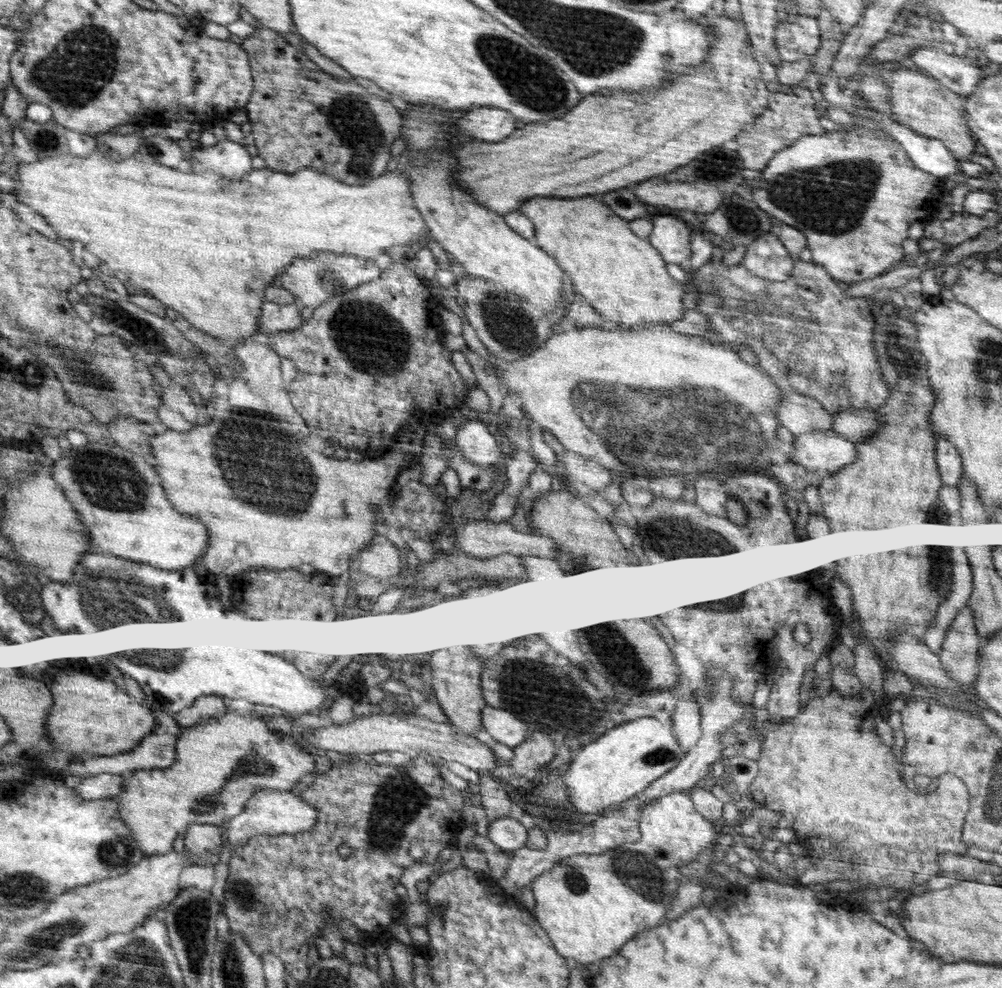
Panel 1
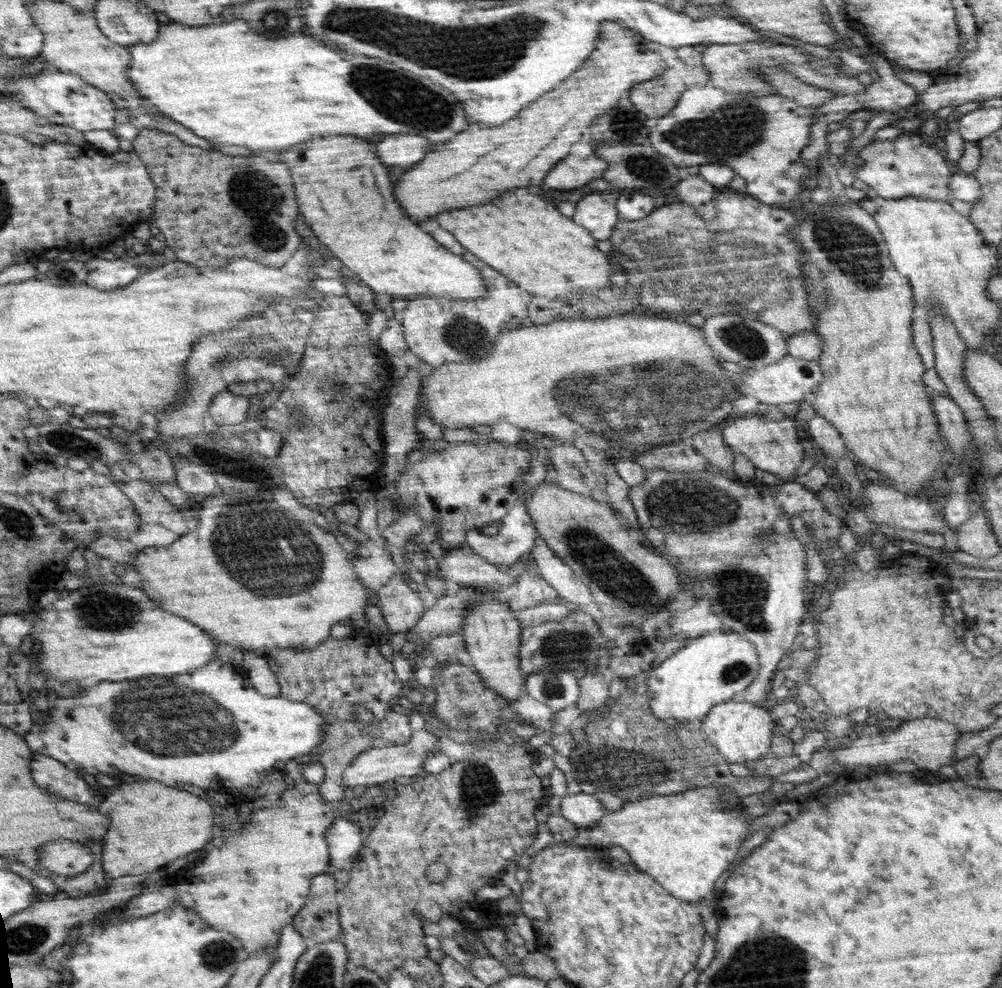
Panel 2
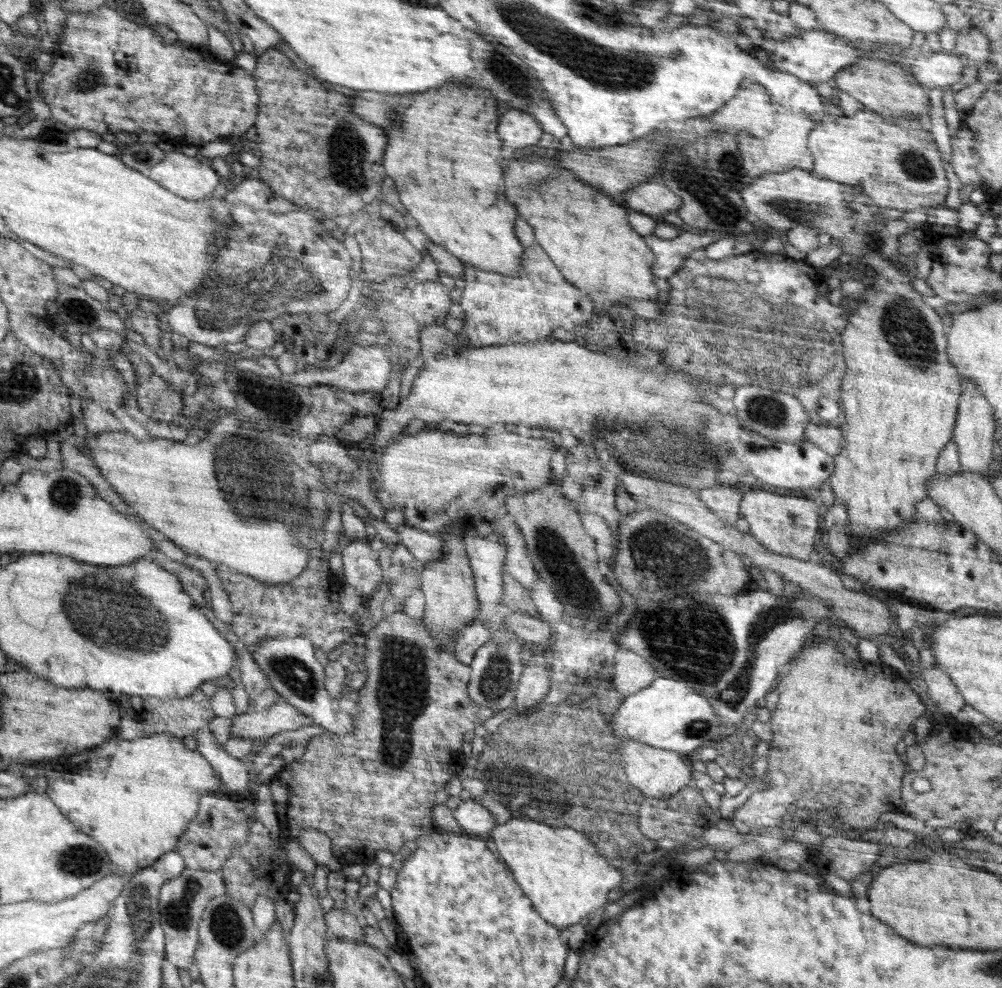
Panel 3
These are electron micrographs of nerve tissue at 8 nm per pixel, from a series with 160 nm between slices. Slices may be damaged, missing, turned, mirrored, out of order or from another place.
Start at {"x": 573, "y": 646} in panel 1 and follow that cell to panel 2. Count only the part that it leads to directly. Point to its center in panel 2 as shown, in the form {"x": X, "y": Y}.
{"x": 556, "y": 572}

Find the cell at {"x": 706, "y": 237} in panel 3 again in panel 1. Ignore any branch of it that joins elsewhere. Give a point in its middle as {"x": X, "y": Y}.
{"x": 673, "y": 237}

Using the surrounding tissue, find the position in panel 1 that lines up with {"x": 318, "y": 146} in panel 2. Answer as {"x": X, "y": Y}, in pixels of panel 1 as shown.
{"x": 423, "y": 93}

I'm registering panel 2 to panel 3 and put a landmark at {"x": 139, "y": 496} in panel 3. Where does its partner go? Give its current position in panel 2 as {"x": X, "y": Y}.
{"x": 155, "y": 600}

